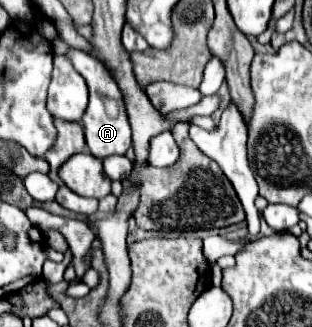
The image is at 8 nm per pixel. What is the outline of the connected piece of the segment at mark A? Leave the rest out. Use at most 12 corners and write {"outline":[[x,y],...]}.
{"outline":[[72,49],[90,103],[86,145],[98,159],[132,147],[122,93],[106,67]]}

